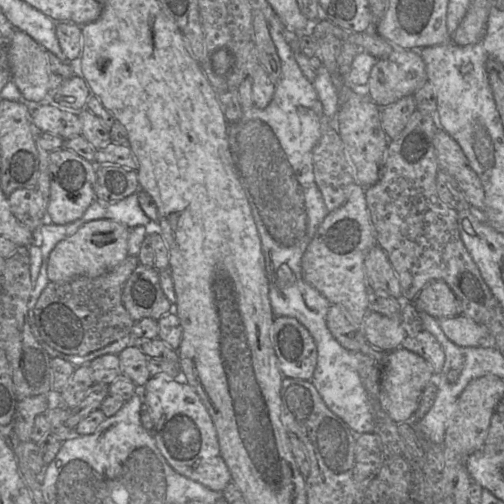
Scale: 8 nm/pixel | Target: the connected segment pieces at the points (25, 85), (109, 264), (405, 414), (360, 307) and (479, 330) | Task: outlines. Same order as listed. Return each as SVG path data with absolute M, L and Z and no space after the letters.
M14 31L8 40L8 58L11 80L25 100L42 102L50 90L58 89L73 75L73 68L69 61L59 59L23 31Z
M109 219L85 223L51 251L47 262L49 281L59 283L78 276L98 277L115 268L129 256L129 232L129 227Z
M400 347L387 353L380 380L379 400L382 409L397 423L410 421L419 400L433 376L431 366L419 355Z
M355 183L346 202L329 212L318 226L302 257L304 280L318 290L330 304L340 306L353 325L362 326L368 312L368 285L364 260L377 243L376 229L365 197L366 188Z
M462 314L437 320L446 337L457 346L478 347L491 343L487 327Z

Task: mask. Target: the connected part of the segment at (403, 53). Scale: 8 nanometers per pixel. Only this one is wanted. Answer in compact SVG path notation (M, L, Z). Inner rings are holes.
M396 47L388 57L378 59L372 67L367 83L368 96L379 107L386 107L414 94L426 80L426 66L419 51Z

